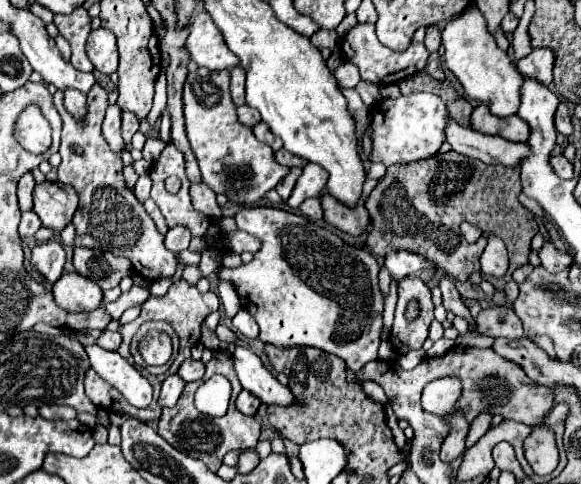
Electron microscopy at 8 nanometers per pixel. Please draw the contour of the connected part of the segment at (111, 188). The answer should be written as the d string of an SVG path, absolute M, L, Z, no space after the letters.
M98 83L88 93L88 115L86 122L77 123L66 110L63 92L56 91L53 102L62 119L60 155L62 163L58 167L58 181L72 185L78 193L78 211L74 215L76 227L76 245L92 247L100 251L110 251L114 255L128 257L136 271L148 281L170 277L176 271L176 259L172 251L166 251L164 237L158 233L152 217L144 211L138 199L124 183L122 161L116 153L110 151L106 139L100 135L100 123L104 121L108 103L106 89Z

